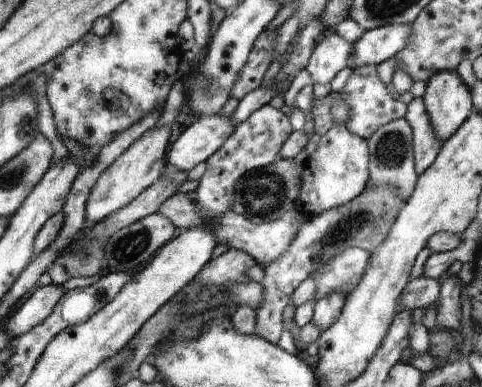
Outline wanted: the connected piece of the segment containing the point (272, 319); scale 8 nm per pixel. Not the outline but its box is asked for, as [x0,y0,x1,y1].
[254,187,405,345]

